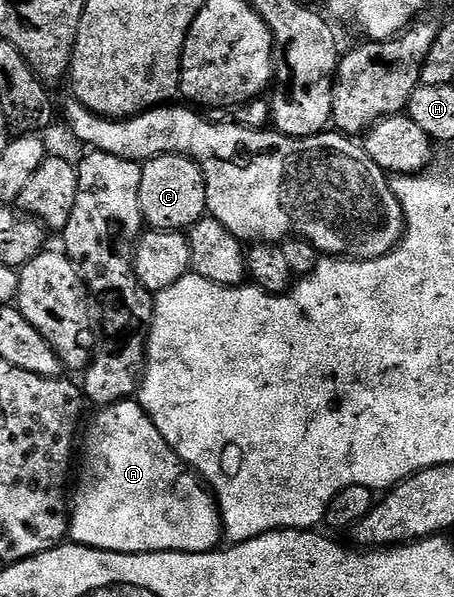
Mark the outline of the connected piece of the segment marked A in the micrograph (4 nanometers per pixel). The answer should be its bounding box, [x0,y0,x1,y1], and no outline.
[68,399,223,555]

